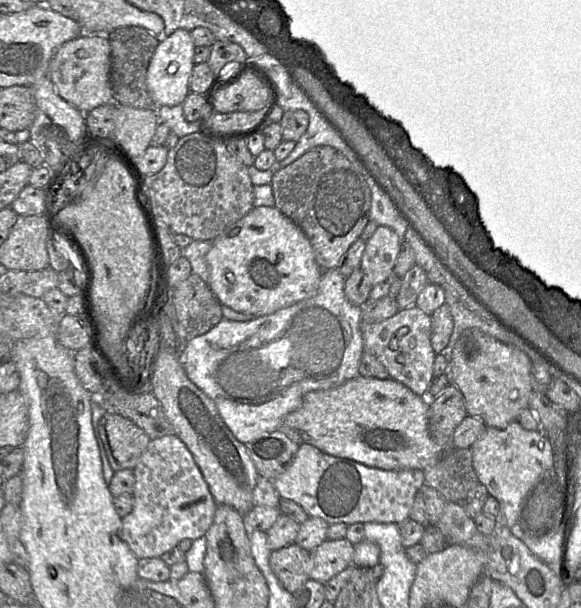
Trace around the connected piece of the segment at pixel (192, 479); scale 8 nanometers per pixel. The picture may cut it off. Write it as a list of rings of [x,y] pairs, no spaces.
[[[177,435],[151,439],[132,470],[135,475],[134,506],[131,513],[121,519],[122,536],[138,559],[160,558],[182,540],[194,541],[205,536],[213,523],[217,504],[192,453]]]

